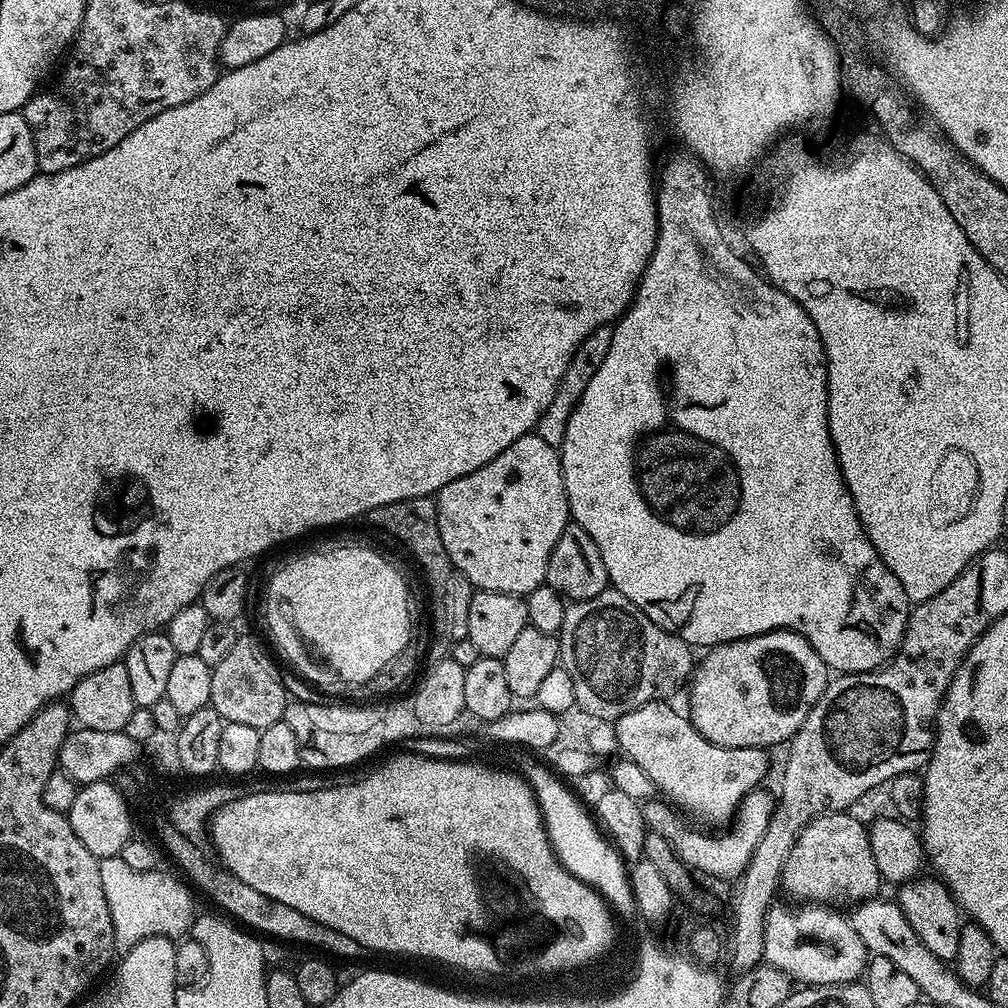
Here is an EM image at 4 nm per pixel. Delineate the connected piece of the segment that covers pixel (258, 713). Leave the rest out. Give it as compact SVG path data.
M237 635L234 647L226 658L212 668L210 678L210 707L227 723L239 722L241 726L261 729L274 726L274 722L284 719L284 711L290 703L290 695L284 689L284 680L272 661L272 656L252 636Z

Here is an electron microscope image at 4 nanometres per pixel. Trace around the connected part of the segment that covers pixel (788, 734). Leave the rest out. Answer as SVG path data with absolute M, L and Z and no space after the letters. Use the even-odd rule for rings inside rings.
M763 632L761 636L747 636L745 640L732 640L728 644L718 644L715 648L707 649L703 653L704 656L699 657L698 663L695 665L694 671L690 677L690 683L687 685L688 692L688 708L687 715L690 717L694 727L700 731L710 742L714 742L718 746L726 746L727 748L762 748L772 750L775 744L781 746L787 745L795 736L796 731L802 726L802 722L806 722L806 714L814 706L814 702L818 702L820 695L824 693L824 688L830 679L830 670L822 662L822 658L818 658L818 654L814 650L814 646L810 646L810 642L806 642L806 638L802 638L797 632Z

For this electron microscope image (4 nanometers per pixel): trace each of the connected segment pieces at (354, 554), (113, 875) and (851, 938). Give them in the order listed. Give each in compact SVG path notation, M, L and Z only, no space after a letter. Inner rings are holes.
M328 548L325 552L308 552L305 556L296 556L289 564L282 565L273 574L272 592L277 601L288 600L294 624L300 624L300 632L304 632L304 636L308 636L308 640L312 640L312 644L316 644L316 648L320 648L320 652L324 652L324 660L328 660L328 664L332 664L332 672L336 672L336 676L340 676L340 680L324 680L324 676L320 676L320 672L328 672L328 668L308 668L308 673L303 676L303 679L321 689L346 690L354 687L355 684L366 686L372 681L374 674L378 674L378 670L382 670L382 666L386 666L386 662L398 658L398 654L402 654L409 647L408 639L412 636L412 612L408 609L408 584L404 581L403 574L382 553L375 552L372 548Z
M107 856L100 860L102 890L110 908L111 921L114 922L115 942L119 951L128 951L138 942L154 936L176 940L191 929L196 916L193 893L182 880L180 882L161 870L134 871L120 856Z
M811 902L803 906L788 904L773 903L766 914L763 963L782 970L789 980L804 986L859 981L870 953L852 928L851 919L846 918L845 913L843 916L835 912L837 909L832 906Z

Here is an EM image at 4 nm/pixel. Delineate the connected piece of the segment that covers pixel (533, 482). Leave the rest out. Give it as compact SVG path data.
M529 434L518 438L518 442L506 446L498 458L486 462L486 466L462 478L454 478L454 482L446 482L434 499L442 546L446 546L446 554L450 554L453 569L466 574L473 589L526 597L547 581L550 554L558 538L562 538L562 530L566 530L570 517L560 453L542 442L540 436Z

